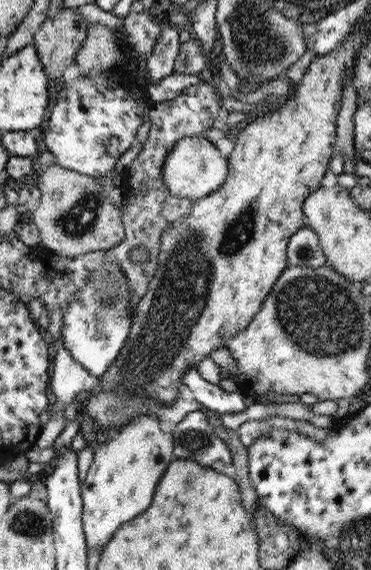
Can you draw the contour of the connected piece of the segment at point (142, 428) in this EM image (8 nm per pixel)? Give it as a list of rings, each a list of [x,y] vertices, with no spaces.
[[[151,413],[139,417],[117,431],[117,436],[107,440],[94,452],[92,464],[86,473],[85,480],[81,484],[82,498],[82,528],[85,534],[87,549],[103,547],[109,543],[113,533],[125,523],[137,517],[141,511],[145,511],[151,501],[157,487],[157,481],[161,479],[163,471],[169,467],[173,457],[173,435],[163,433],[157,419],[153,419]]]

